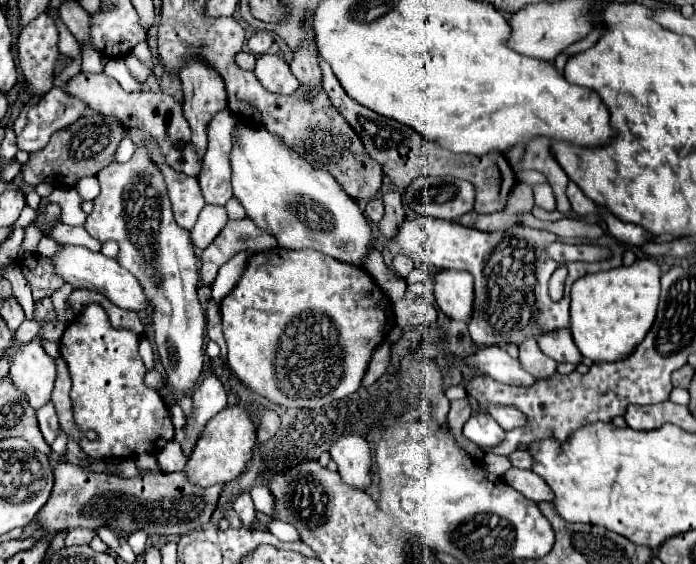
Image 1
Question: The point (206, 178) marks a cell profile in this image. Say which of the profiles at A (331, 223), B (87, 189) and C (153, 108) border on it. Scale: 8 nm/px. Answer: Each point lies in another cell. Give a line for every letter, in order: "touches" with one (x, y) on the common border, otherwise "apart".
A: touches (231, 171)
B: apart
C: touches (201, 166)

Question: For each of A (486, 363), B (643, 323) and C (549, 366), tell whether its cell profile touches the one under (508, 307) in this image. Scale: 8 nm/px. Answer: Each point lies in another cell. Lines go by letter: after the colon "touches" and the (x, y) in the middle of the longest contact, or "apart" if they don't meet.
A: touches (493, 345)
B: touches (580, 277)
C: touches (526, 339)

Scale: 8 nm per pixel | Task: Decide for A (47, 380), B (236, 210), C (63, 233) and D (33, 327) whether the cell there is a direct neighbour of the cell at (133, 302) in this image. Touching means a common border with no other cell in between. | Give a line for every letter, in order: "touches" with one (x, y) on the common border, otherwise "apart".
A: apart
B: apart
C: touches (80, 245)
D: apart

